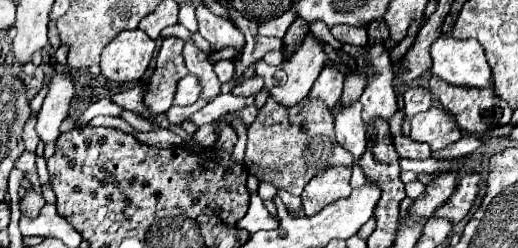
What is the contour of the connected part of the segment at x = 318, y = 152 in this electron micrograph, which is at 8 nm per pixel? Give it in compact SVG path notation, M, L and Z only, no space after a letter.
M271 96L267 98L265 106L259 110L257 120L251 124L247 132L247 150L245 150L245 168L249 174L257 176L261 182L271 182L277 188L287 190L289 194L301 194L305 184L315 176L315 172L323 172L329 166L351 166L353 154L349 154L337 140L333 132L333 112L321 104L321 100L301 100L301 104L295 104L293 108L285 108L283 104L277 104Z

